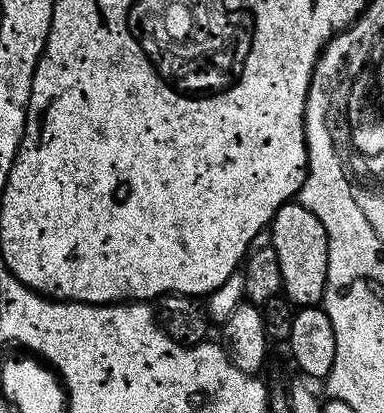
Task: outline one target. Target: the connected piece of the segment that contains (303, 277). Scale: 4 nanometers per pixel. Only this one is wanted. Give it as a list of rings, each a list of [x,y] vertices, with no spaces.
[[[299,200],[284,202],[275,212],[269,232],[273,237],[273,251],[279,256],[279,272],[281,273],[281,288],[284,297],[294,307],[316,306],[324,299],[327,288],[327,264],[329,263],[329,241],[327,228],[319,224],[319,216],[307,208]]]

